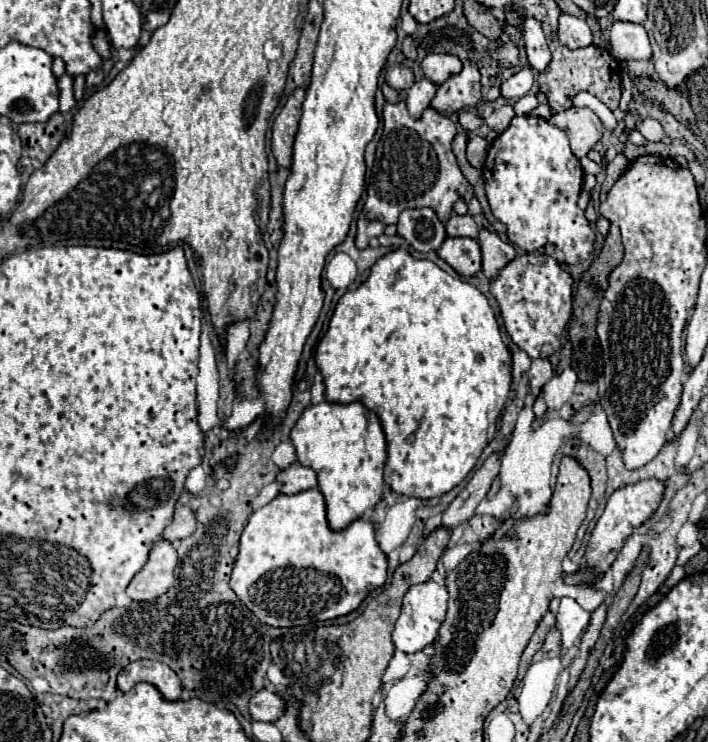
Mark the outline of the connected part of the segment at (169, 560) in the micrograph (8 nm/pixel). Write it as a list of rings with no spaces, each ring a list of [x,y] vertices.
[[[156,541],[150,547],[150,555],[146,565],[134,575],[126,593],[134,601],[152,601],[160,593],[166,593],[174,581],[174,569],[178,563],[178,555],[168,541]]]

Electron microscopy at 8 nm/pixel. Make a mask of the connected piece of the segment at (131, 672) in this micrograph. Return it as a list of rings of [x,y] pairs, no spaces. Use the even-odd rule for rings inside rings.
[[[134,661],[124,671],[120,671],[118,689],[126,693],[140,681],[154,685],[166,701],[178,701],[180,699],[180,693],[182,693],[180,679],[162,661]]]

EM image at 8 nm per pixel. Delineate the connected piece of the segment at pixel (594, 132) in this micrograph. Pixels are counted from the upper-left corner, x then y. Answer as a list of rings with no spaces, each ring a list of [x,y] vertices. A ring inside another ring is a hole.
[[[572,107],[568,111],[556,113],[548,121],[552,125],[560,127],[562,131],[566,131],[566,135],[570,139],[572,153],[578,159],[586,157],[586,153],[602,139],[602,133],[604,133],[602,121],[596,117],[596,113],[592,109],[576,109],[576,107]]]

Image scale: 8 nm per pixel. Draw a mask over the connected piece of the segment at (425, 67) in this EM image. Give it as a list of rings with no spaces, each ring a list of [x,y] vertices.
[[[428,55],[424,61],[422,61],[422,71],[428,79],[432,79],[436,85],[442,85],[448,77],[460,73],[462,69],[462,61],[456,57],[456,55]]]

